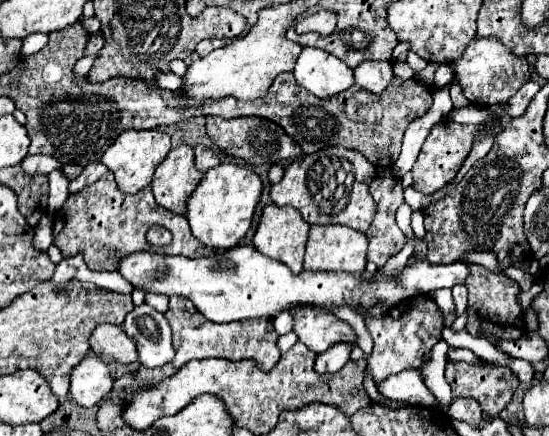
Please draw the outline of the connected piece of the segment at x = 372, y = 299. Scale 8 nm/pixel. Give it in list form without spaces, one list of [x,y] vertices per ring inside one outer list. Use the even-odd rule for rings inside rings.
[[[239,245],[233,249],[225,249],[223,253],[217,253],[215,257],[205,257],[205,259],[187,259],[187,257],[171,257],[171,255],[157,255],[149,251],[139,251],[131,253],[127,257],[119,259],[119,271],[121,275],[137,289],[149,291],[149,293],[165,293],[165,295],[183,295],[195,303],[195,307],[215,323],[229,323],[229,321],[239,321],[247,317],[269,317],[273,319],[279,311],[285,311],[293,303],[317,303],[317,305],[375,305],[383,303],[385,307],[395,307],[401,303],[407,295],[415,293],[429,293],[439,287],[455,287],[463,285],[469,273],[469,263],[465,261],[455,261],[449,265],[433,265],[429,261],[409,261],[405,265],[401,281],[393,279],[377,279],[375,275],[349,275],[349,273],[313,273],[313,271],[303,271],[301,275],[293,275],[283,263],[273,261],[263,257],[255,247],[251,245]]]

